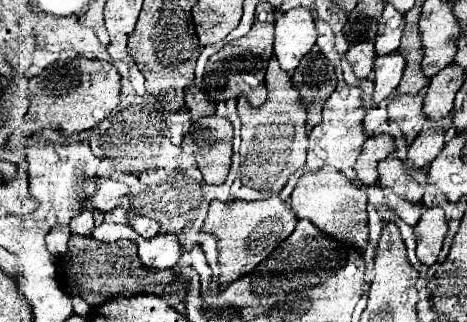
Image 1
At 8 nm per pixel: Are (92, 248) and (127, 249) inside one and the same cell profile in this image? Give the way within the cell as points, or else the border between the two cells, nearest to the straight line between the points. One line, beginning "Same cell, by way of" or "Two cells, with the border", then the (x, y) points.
Same cell, by way of (92, 251), (115, 251)

